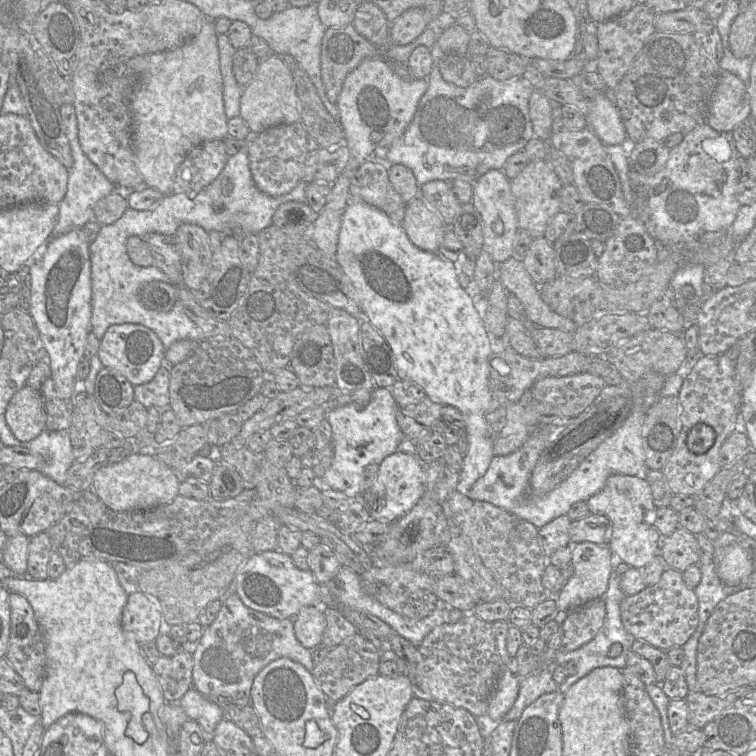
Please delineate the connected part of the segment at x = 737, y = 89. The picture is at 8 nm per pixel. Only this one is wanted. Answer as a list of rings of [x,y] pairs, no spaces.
[[[720,71],[718,82],[712,97],[707,123],[720,132],[733,132],[735,127],[746,121],[751,115],[750,98],[747,84],[737,75]]]

